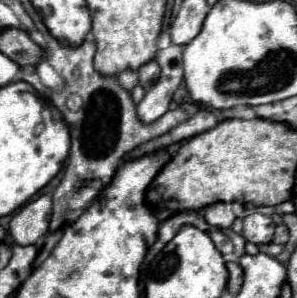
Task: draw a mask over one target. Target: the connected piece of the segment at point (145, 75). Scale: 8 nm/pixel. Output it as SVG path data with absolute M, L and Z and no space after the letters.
M153 59L153 61L145 63L145 65L141 65L137 73L139 73L139 83L141 83L141 87L147 89L147 87L151 87L151 85L157 81L157 77L159 77L159 65L157 65L157 61Z

